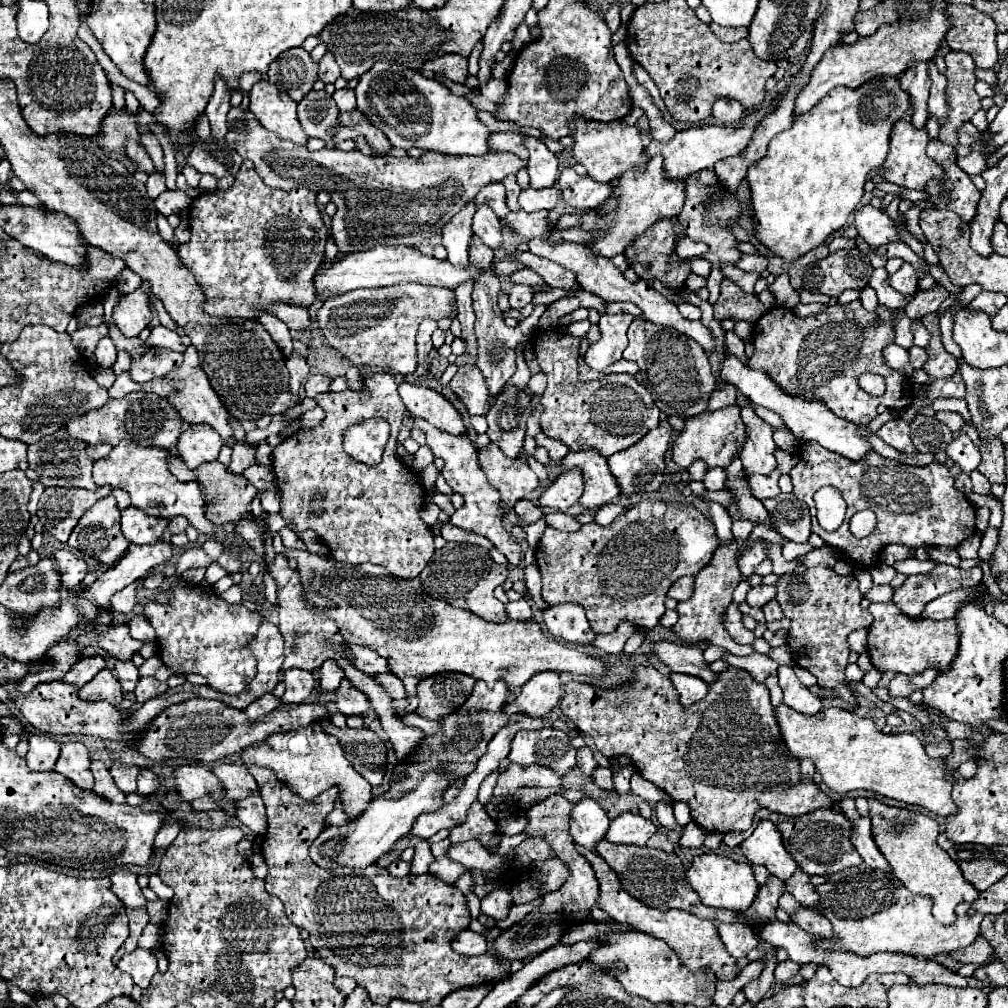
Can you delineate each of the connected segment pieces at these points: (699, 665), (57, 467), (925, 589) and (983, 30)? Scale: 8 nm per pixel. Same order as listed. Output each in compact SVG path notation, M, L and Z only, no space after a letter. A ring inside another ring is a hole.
M653 642L651 644L653 654L665 662L673 672L683 672L683 674L691 674L697 676L701 680L705 680L707 684L711 684L715 680L715 672L709 668L709 664L703 660L703 650L689 646L689 644L681 644L681 642Z
M61 426L57 432L43 436L37 444L31 444L27 450L29 468L39 474L39 482L43 486L63 486L63 488L87 488L95 490L95 482L91 476L93 462L87 456L87 442L71 438L69 432L65 432L65 426Z
M937 564L929 574L907 576L903 586L895 590L893 602L899 606L903 614L911 618L921 618L921 610L927 602L957 588L975 586L981 582L981 578L983 578L981 568L961 570L947 564Z
M949 4L947 16L951 28L945 36L951 50L963 50L973 56L975 66L991 70L997 66L997 46L995 46L995 22L987 14L975 10L973 6Z

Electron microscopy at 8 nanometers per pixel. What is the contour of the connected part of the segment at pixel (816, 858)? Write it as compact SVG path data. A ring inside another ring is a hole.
M761 808L755 816L753 816L753 826L744 832L728 832L723 838L723 844L727 846L737 846L741 844L747 836L750 836L755 830L755 824L759 822L759 818L767 818L771 822L775 822L777 818L777 828L783 834L783 844L785 850L793 856L793 860L799 864L799 868L805 874L817 874L817 876L831 876L835 872L841 872L845 868L851 866L859 866L863 864L863 858L857 854L855 846L851 844L851 834L853 834L853 826L851 822L845 818L843 812L835 810L835 808L817 808L805 816L781 816L777 812L769 812L767 808Z

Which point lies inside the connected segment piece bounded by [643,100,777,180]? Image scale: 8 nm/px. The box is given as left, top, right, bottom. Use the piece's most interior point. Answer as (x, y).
(697, 148)

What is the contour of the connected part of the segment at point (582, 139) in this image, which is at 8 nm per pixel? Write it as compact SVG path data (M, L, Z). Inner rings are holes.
M573 116L571 120L571 138L573 138L573 158L585 166L589 176L597 182L611 182L631 168L645 168L649 158L643 158L643 140L635 126L629 126L625 120L617 122L597 122Z

